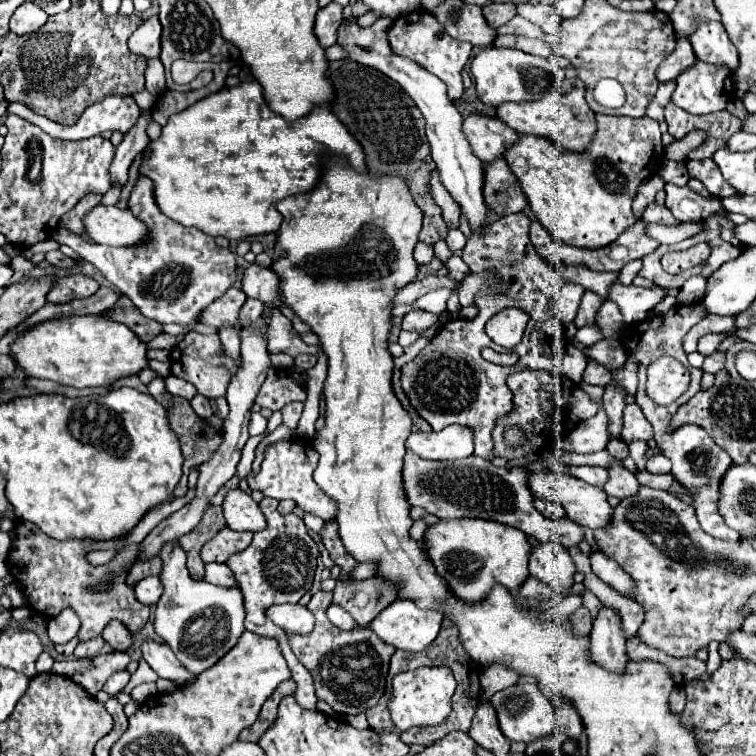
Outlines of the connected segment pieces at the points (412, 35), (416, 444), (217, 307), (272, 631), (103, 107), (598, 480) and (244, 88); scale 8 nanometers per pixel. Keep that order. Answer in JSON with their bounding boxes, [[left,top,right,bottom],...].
[[388,10,472,102],[406,426,474,460],[200,288,246,328],[226,498,318,710],[8,96,142,140],[568,466,608,488],[140,82,366,240]]

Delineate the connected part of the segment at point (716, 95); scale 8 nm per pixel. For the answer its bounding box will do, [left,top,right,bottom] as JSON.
[672,60,734,116]

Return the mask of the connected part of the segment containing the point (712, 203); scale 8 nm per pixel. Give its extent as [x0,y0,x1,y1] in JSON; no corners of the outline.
[664,184,748,224]

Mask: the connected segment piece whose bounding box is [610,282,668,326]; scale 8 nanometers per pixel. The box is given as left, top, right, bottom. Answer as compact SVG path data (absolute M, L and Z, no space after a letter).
M616 282L610 288L610 300L620 306L626 326L634 326L642 322L646 314L666 298L666 294L668 290L660 286L638 288L638 286L622 286L620 282Z

